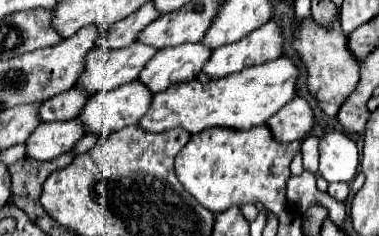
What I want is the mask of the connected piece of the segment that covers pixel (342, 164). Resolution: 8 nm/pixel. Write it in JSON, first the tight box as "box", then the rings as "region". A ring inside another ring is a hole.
{"box":[319,131,359,183],"region":[[[331,131],[321,137],[319,143],[319,175],[329,181],[351,183],[359,167],[359,151],[353,139],[341,131]]]}

